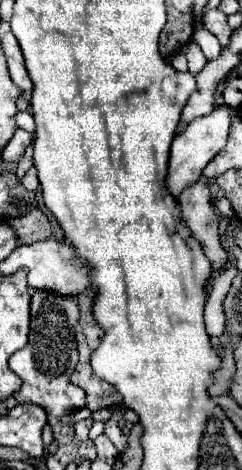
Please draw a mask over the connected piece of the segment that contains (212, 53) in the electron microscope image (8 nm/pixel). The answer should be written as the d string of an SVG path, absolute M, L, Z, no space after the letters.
M198 26L196 30L194 30L194 34L192 34L192 40L200 46L200 50L206 54L206 58L210 60L210 58L216 58L218 54L220 54L220 42L218 42L218 38L212 34L212 32L208 32L204 26Z

